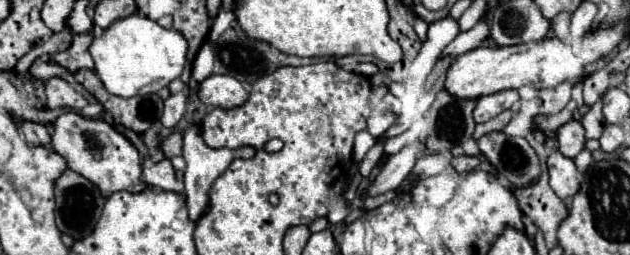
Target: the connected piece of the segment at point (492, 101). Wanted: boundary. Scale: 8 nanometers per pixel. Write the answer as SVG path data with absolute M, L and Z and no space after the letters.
M503 90L497 94L483 96L477 100L473 118L475 118L475 122L487 122L487 120L495 118L497 114L501 114L503 110L509 110L517 100L519 100L517 90Z

